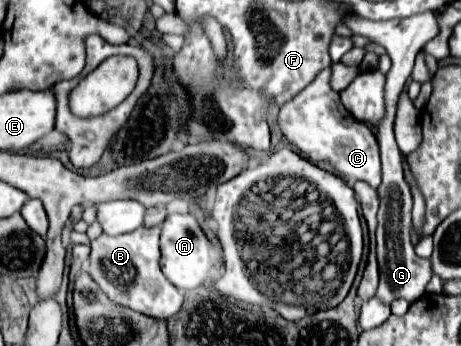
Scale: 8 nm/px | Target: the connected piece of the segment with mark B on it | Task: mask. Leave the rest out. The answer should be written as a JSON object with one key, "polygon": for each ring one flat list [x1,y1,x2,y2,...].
{"polygon":[[137,228,135,232,121,234,121,236,109,236,101,234,91,242,91,276,101,286,101,290,111,296,117,304,125,304,127,308,133,308,135,312,155,316,155,318,171,318,175,316,183,306,183,292,173,286,161,272,159,260,159,236,161,228]]}

